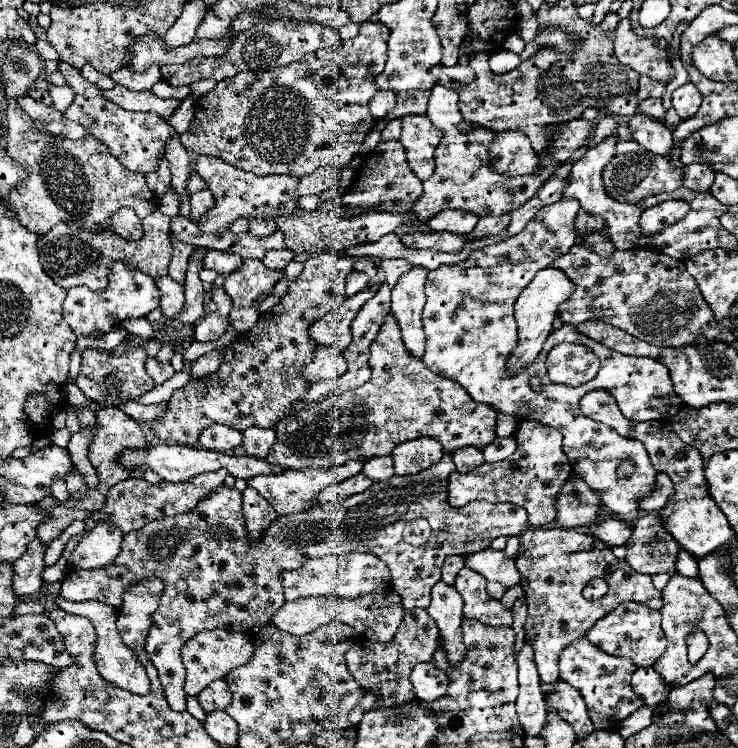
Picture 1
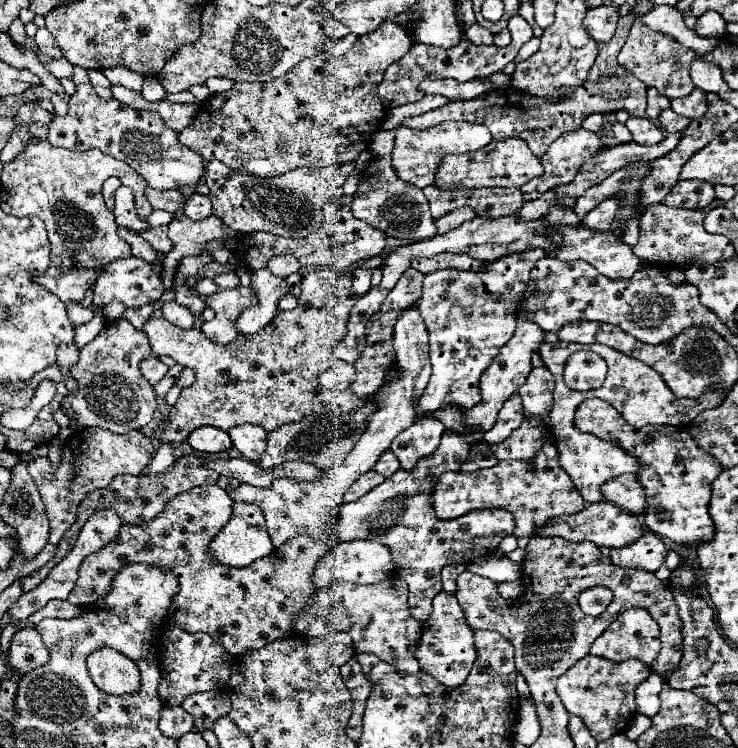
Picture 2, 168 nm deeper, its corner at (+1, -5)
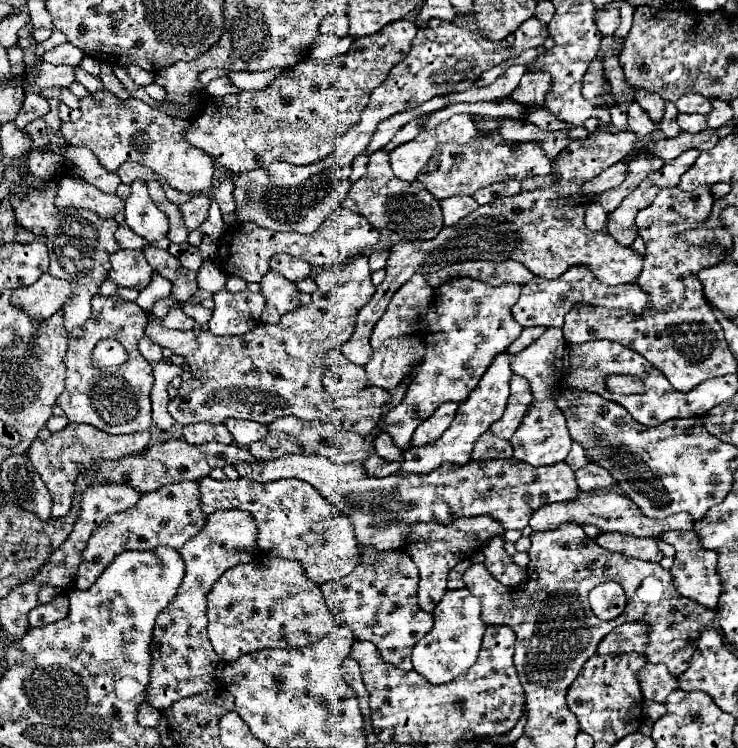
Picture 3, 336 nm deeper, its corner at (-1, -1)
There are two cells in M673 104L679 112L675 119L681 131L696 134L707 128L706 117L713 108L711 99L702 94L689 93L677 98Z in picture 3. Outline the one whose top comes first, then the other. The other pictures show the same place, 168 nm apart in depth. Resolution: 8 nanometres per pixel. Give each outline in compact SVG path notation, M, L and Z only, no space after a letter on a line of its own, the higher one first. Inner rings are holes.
M697 93L684 94L681 98L677 98L673 104L676 105L679 113L698 113L705 117L710 114L713 108L711 99Z
M678 113L676 123L681 131L696 134L707 128L706 117L698 113Z

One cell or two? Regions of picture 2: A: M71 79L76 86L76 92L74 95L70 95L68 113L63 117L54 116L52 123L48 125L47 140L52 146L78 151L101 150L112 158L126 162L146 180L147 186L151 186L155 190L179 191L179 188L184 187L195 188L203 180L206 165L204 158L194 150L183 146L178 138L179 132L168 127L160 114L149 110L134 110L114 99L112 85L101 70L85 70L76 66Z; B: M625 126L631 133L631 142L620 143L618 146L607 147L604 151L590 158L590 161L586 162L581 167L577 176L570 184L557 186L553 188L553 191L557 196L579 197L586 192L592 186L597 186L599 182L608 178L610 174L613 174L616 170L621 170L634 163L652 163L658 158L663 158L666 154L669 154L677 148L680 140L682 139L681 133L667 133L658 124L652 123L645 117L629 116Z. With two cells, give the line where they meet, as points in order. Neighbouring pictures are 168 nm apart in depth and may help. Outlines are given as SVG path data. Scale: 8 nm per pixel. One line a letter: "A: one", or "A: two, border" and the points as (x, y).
A: two, border (89, 70), (87, 72), (88, 78), (93, 89), (101, 97), (106, 99), (113, 97)
B: two, border (666, 132), (660, 141), (651, 145), (640, 145), (632, 140)

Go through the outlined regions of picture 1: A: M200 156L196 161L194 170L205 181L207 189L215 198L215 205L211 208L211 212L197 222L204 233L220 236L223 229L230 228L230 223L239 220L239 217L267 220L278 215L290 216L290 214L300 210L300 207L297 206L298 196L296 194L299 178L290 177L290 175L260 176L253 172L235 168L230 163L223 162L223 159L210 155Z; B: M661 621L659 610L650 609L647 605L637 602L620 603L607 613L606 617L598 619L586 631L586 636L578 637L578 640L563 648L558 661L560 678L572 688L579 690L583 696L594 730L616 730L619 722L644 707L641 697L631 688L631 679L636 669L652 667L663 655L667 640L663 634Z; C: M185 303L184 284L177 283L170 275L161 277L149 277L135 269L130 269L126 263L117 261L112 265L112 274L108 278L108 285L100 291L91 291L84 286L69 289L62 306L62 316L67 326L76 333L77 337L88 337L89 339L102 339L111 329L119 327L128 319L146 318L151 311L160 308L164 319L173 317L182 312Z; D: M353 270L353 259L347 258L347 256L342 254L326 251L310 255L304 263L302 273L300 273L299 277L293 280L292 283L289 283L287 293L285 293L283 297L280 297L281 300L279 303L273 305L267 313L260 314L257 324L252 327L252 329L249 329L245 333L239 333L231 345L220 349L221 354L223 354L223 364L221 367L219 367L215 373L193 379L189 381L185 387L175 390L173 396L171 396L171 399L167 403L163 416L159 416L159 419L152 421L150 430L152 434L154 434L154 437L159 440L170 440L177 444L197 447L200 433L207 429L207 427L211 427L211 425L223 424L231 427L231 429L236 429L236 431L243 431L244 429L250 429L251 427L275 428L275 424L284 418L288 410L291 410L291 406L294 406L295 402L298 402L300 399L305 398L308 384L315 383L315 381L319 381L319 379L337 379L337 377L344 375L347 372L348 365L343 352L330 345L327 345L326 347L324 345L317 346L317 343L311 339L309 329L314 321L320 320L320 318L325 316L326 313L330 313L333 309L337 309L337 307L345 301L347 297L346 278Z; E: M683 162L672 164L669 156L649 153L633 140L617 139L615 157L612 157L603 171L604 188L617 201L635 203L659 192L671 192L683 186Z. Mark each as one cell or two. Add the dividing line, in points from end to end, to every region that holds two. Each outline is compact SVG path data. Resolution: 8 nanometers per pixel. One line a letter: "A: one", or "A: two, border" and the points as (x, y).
A: one
B: two, border (586, 636), (593, 644), (605, 652), (619, 657), (627, 657), (637, 668)
C: two, border (154, 278), (154, 283), (160, 293), (159, 307)
D: two, border (317, 346), (313, 351), (313, 356), (300, 369), (300, 373), (307, 384)
E: one

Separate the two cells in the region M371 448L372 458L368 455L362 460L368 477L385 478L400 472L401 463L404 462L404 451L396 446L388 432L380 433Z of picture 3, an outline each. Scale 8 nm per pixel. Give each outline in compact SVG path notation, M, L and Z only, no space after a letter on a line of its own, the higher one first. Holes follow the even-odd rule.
M383 431L376 437L375 443L371 446L374 453L387 462L404 462L404 451L396 446L392 440L392 436L388 432Z
M372 452L371 457L368 455L362 460L368 477L385 478L385 476L391 476L400 472L401 463L384 461L383 458L380 458L374 452Z

